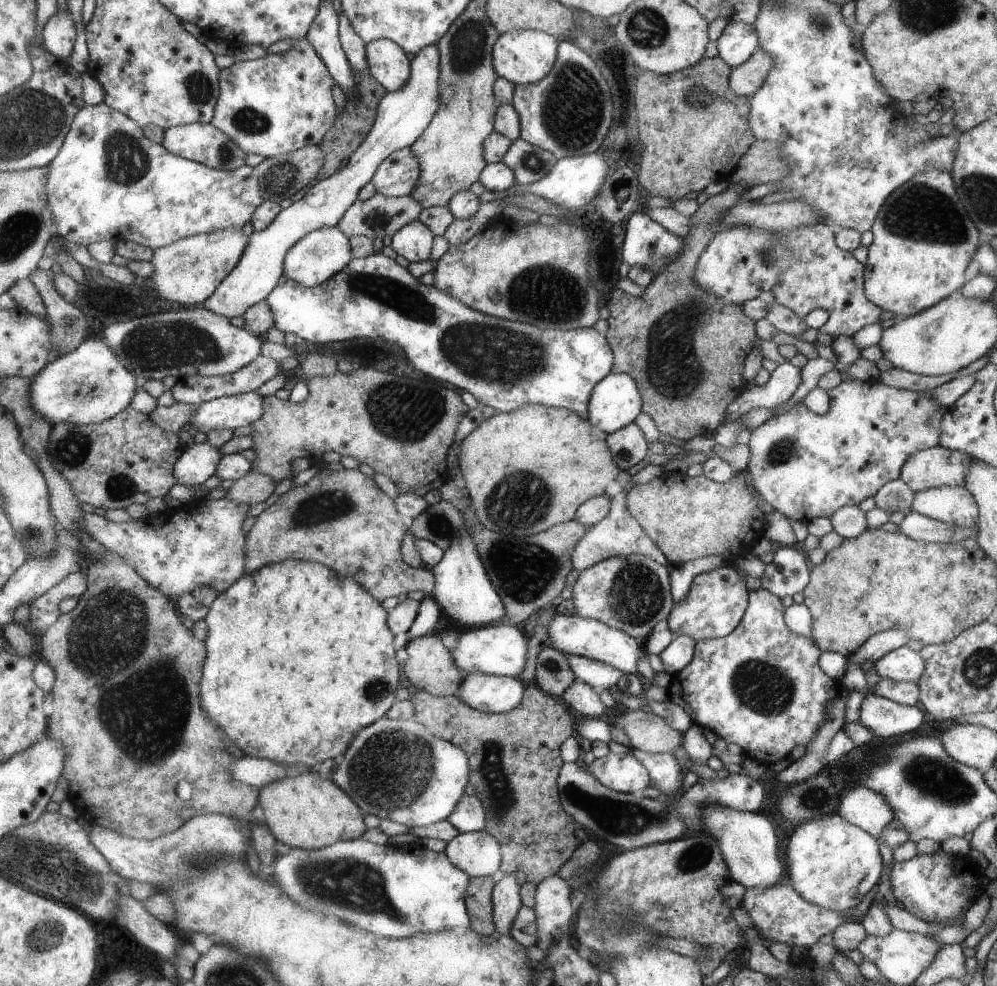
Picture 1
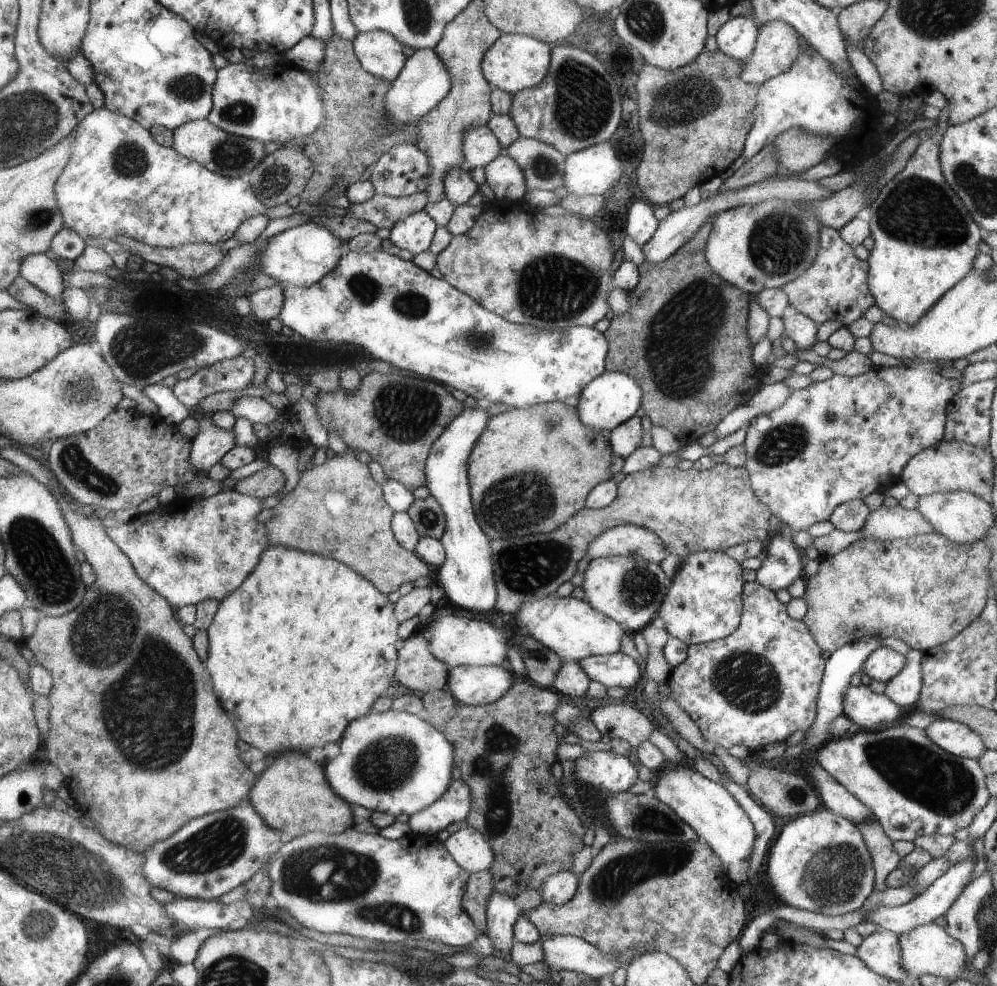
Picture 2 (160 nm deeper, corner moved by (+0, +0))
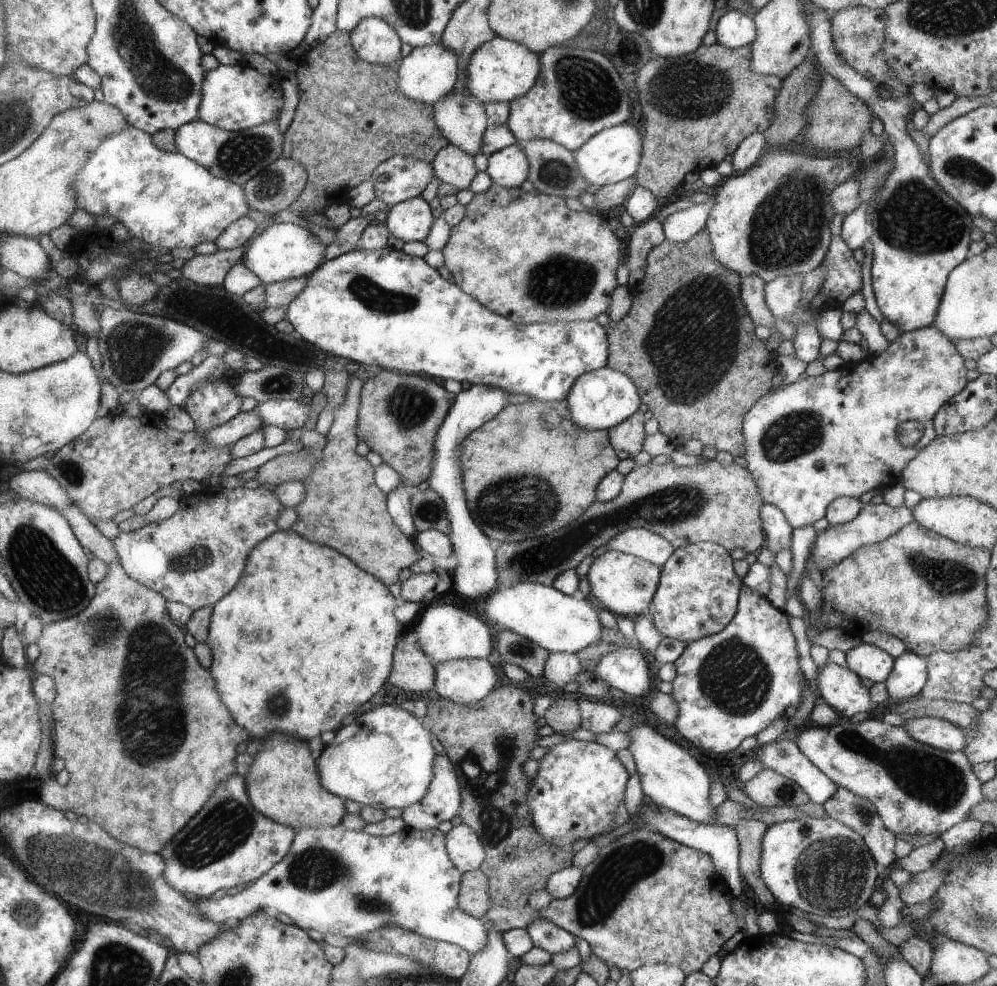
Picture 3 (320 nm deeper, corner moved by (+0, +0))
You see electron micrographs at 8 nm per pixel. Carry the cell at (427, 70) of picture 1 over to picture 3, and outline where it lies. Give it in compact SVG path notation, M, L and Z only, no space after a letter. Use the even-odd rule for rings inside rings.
M441 43L414 48L401 62L400 92L417 102L435 105L455 88L458 81L459 60L455 52L449 47L441 46Z

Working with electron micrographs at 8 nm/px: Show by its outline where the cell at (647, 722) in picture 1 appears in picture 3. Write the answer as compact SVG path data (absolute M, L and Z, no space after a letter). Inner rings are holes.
M577 700L579 708L579 724L581 728L592 732L594 735L615 732L614 726L622 716L621 706L597 702L597 700Z

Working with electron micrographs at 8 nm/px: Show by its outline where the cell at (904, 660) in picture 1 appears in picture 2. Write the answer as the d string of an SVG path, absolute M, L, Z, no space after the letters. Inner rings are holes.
M880 647L869 654L860 672L864 672L870 680L887 683L905 668L907 661L908 659L903 654L891 648Z

